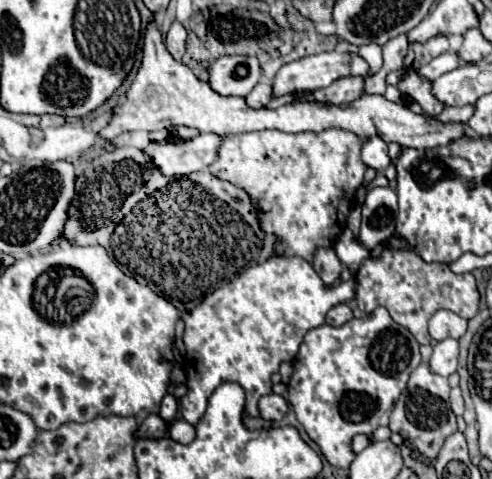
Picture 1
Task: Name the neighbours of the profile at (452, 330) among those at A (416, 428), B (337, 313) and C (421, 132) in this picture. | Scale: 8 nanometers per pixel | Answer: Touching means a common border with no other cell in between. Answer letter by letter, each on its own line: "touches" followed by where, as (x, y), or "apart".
A: apart
B: apart
C: apart

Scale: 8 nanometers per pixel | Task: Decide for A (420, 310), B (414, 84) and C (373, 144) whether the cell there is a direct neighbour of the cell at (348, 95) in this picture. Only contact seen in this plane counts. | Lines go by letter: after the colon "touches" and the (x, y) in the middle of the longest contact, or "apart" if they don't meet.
A: apart
B: apart
C: apart

